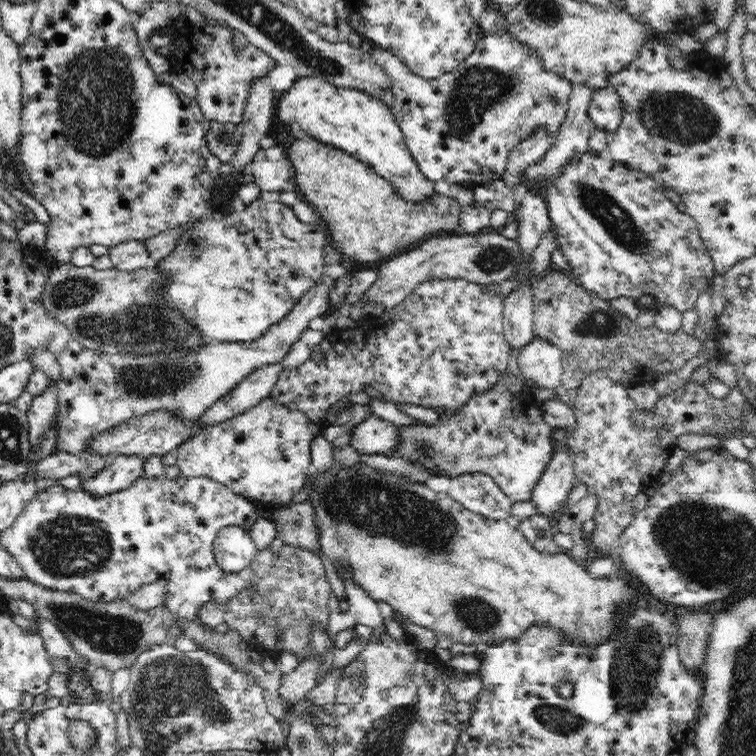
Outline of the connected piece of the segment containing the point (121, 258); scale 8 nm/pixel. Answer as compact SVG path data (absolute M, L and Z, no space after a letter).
M126 240L110 247L113 266L122 270L134 270L151 264L152 253L147 240Z

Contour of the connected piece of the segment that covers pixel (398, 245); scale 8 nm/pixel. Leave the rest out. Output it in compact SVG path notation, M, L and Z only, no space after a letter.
M307 135L305 138L294 138L286 146L285 151L294 167L296 190L314 210L317 217L324 222L334 240L334 246L345 258L352 258L360 263L374 263L382 258L394 256L399 249L400 252L404 252L407 247L416 246L427 238L432 238L436 232L455 230L458 234L463 233L459 225L460 209L453 200L439 195L430 204L412 206L409 202L401 200L384 178L378 177L376 172L368 169L368 166L359 162L344 149L336 148L328 142L321 142L314 136Z

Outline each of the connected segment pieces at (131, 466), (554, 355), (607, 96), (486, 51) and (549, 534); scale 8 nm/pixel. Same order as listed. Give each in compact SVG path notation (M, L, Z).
M140 455L117 456L110 460L96 476L83 480L83 486L94 493L107 493L128 488L146 472L147 457Z
M534 338L517 358L522 376L540 390L556 390L563 386L563 360L555 346Z
M614 85L598 89L590 106L592 121L598 129L614 133L620 129L625 116L625 100Z
M503 4L492 8L496 9L494 30L481 35L476 50L463 61L462 66L444 73L440 78L422 78L392 53L377 46L374 48L374 59L389 79L394 96L391 110L402 128L408 147L424 174L441 184L462 183L473 187L501 180L510 154L518 146L534 139L539 133L556 139L571 112L572 92L576 84L546 69L540 53L510 31L510 6Z
M536 514L532 516L530 520L522 522L519 528L528 541L534 545L536 550L547 555L556 555L565 552L565 550L559 547L554 541L554 535L557 534L555 521L548 518L542 518Z

